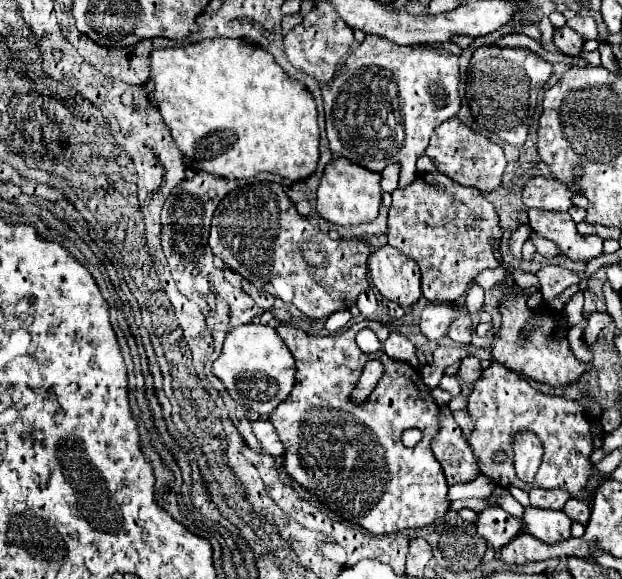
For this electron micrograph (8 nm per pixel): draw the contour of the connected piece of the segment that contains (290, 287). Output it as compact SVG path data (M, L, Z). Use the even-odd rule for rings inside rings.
M256 181L230 191L214 211L210 247L214 255L226 263L228 269L240 273L258 289L268 291L270 295L294 305L310 319L324 319L340 309L350 309L356 303L358 295L370 287L366 265L370 247L364 241L352 239L332 241L328 235L312 227L310 221L296 211L294 203L284 193L280 183Z

